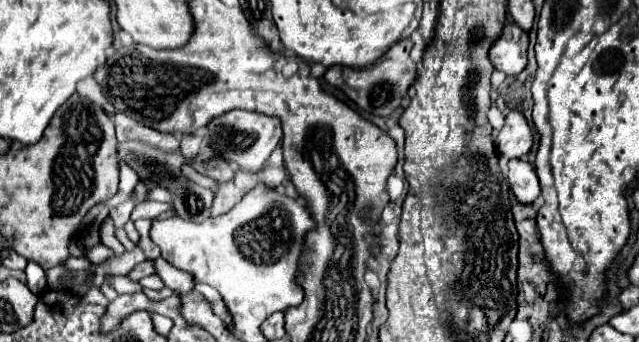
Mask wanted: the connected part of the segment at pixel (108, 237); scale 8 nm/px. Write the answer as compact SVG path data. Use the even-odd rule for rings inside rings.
M110 217L102 223L100 237L102 237L102 243L104 243L106 247L114 249L114 251L116 251L116 255L122 255L122 245L120 245L120 241L118 241L118 239L116 239L116 235L114 235L114 223L112 223L112 219L110 219Z

